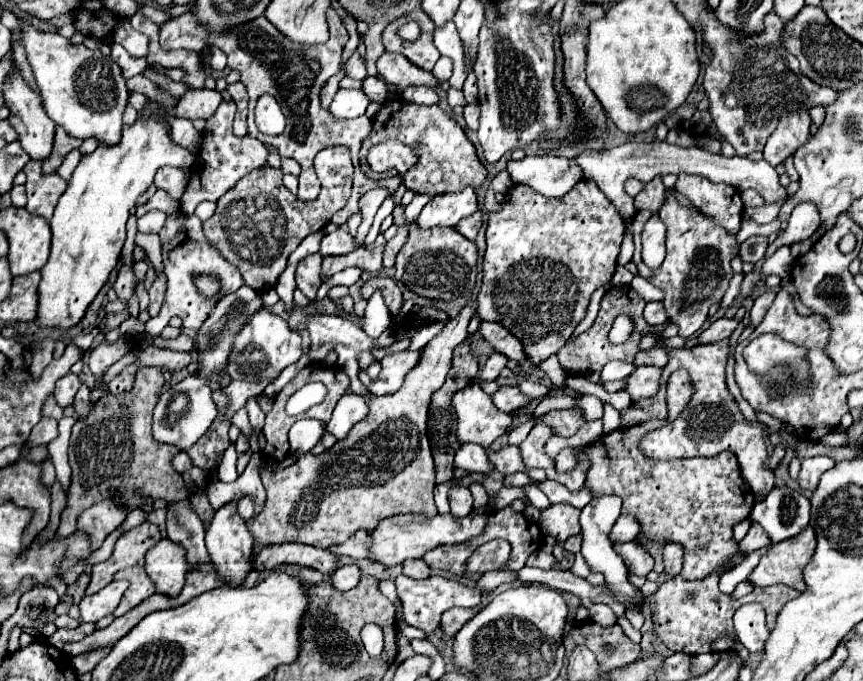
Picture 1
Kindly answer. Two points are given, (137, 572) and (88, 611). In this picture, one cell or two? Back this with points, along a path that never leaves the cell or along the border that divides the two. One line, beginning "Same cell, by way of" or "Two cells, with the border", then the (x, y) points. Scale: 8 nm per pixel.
Two cells, with the border (112, 614), (129, 587), (129, 582), (125, 582), (125, 580), (113, 580)

